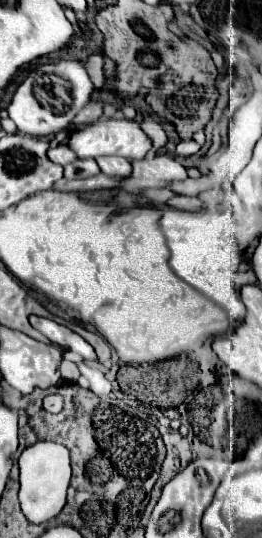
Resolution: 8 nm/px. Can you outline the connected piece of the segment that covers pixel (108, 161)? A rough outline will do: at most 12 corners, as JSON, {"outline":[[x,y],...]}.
{"outline":[[99,157],[109,177],[127,177],[131,163],[125,157]]}

